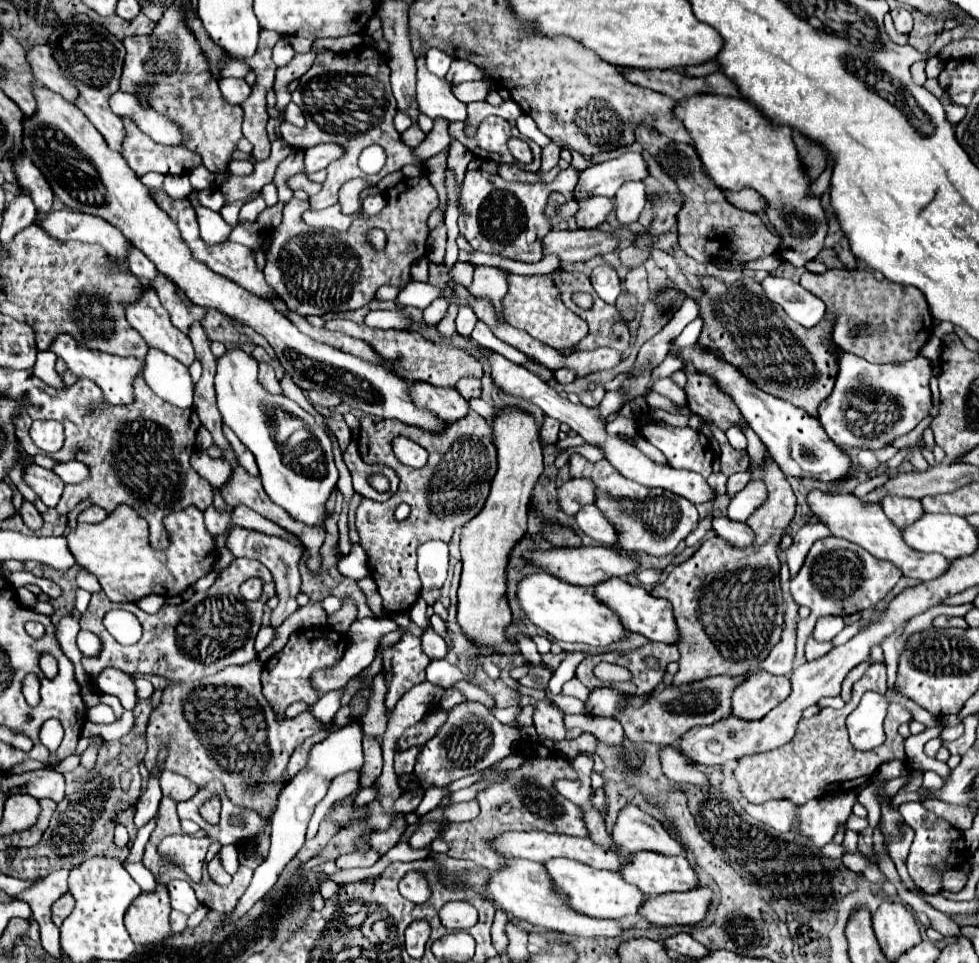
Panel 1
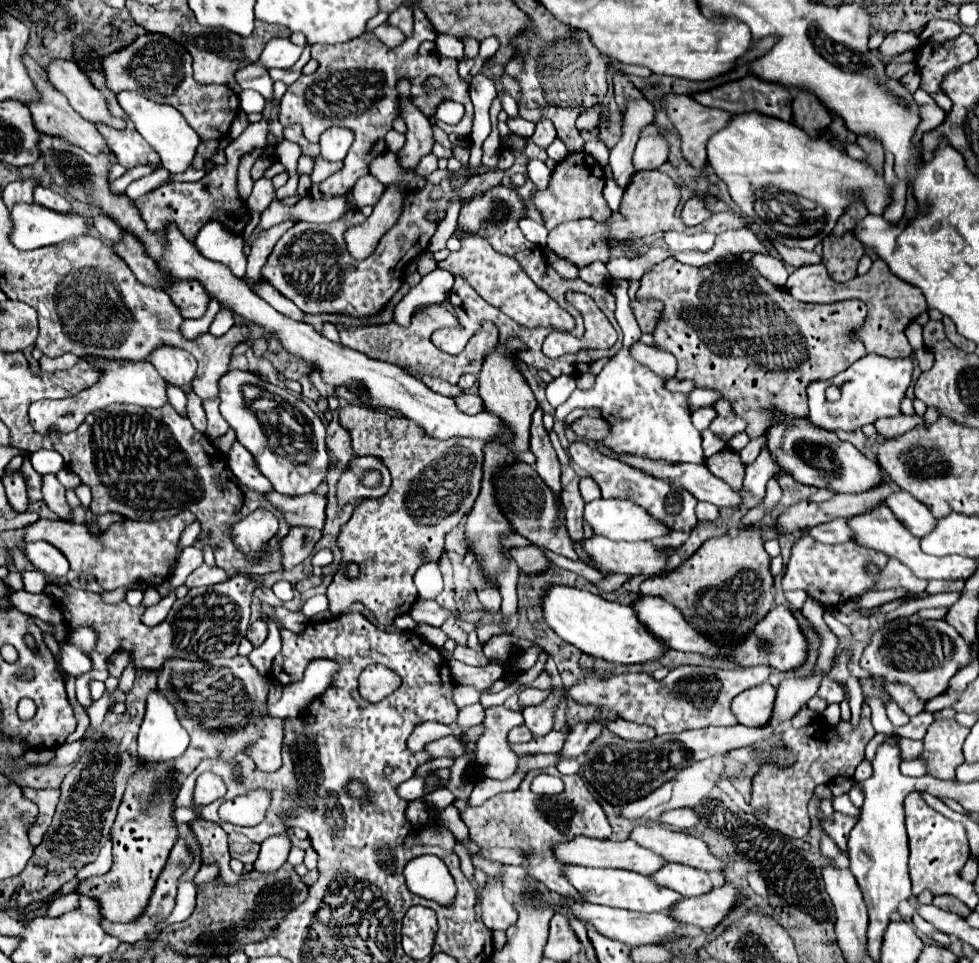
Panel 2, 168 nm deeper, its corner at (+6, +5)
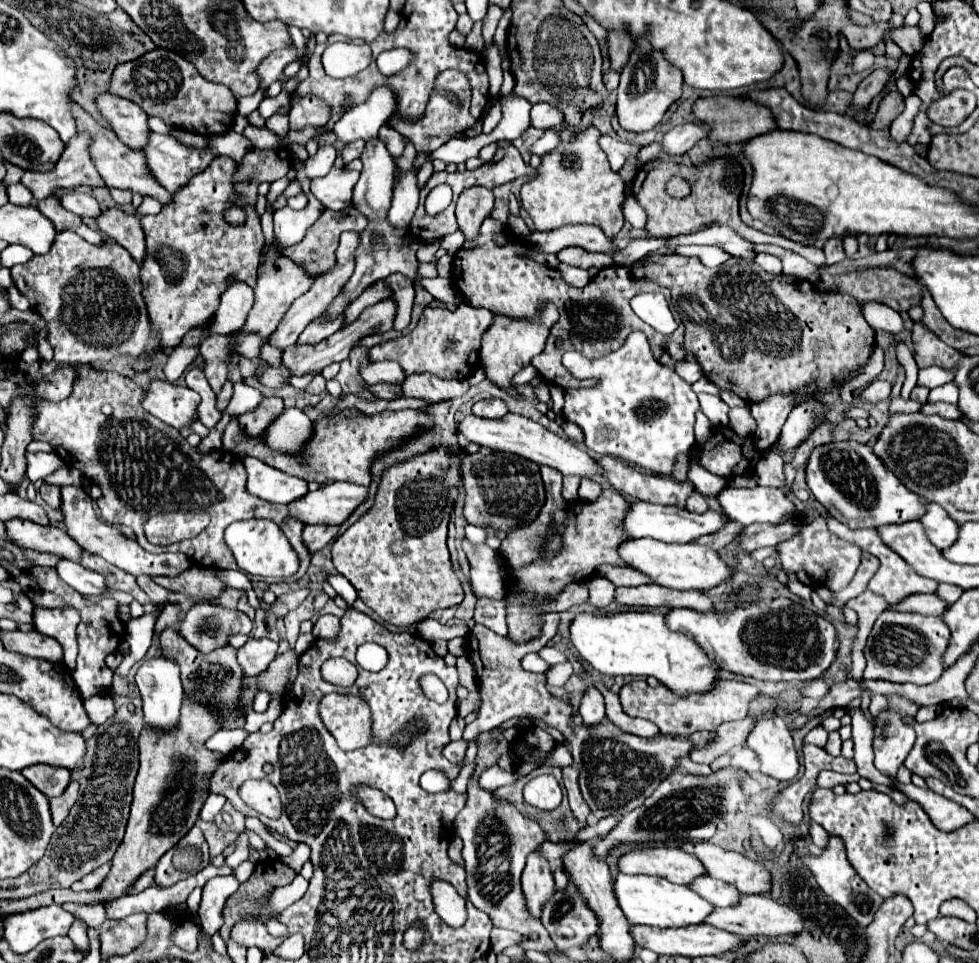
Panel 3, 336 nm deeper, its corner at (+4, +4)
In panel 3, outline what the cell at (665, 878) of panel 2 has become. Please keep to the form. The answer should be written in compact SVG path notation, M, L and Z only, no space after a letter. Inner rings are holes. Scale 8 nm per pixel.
M708 875L696 877L692 881L692 885L688 885L688 887L716 907L728 907L728 905L736 903L738 897L740 897L740 891L736 891L734 885L728 885L720 879L712 879Z

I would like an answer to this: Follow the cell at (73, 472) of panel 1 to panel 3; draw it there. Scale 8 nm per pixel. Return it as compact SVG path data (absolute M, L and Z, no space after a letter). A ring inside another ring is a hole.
M26 453L26 459L26 475L32 481L42 481L64 465L56 453Z

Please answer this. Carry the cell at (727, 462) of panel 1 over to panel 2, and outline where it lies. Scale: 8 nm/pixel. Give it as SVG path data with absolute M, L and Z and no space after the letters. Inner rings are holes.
M719 400L713 406L716 412L718 412L718 416L710 424L710 430L720 434L724 442L728 442L732 438L732 434L736 434L738 430L746 430L746 422L742 418L734 416L734 410L732 410L727 400Z

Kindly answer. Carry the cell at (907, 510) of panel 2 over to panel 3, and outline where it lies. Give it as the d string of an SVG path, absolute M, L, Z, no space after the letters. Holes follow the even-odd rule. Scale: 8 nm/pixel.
M928 503L926 505L926 513L918 521L924 525L926 537L938 549L946 549L948 545L952 545L952 541L956 541L958 523L952 521L948 517L948 513L944 513L944 509L940 509L940 505Z

